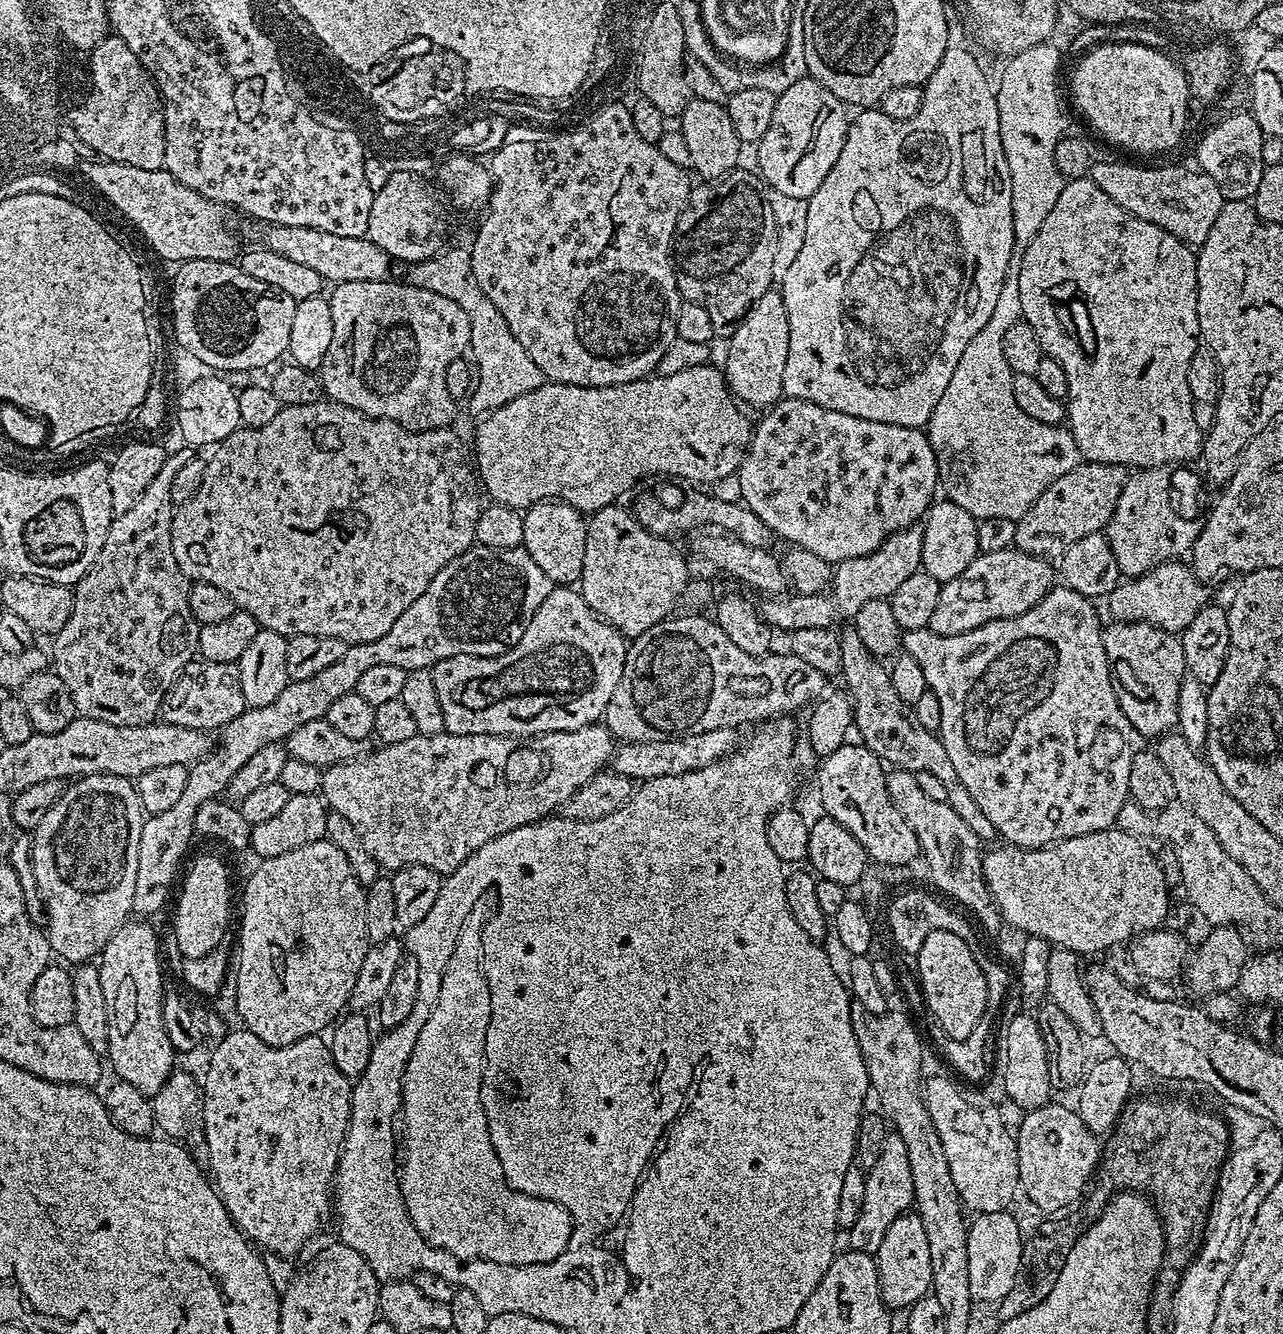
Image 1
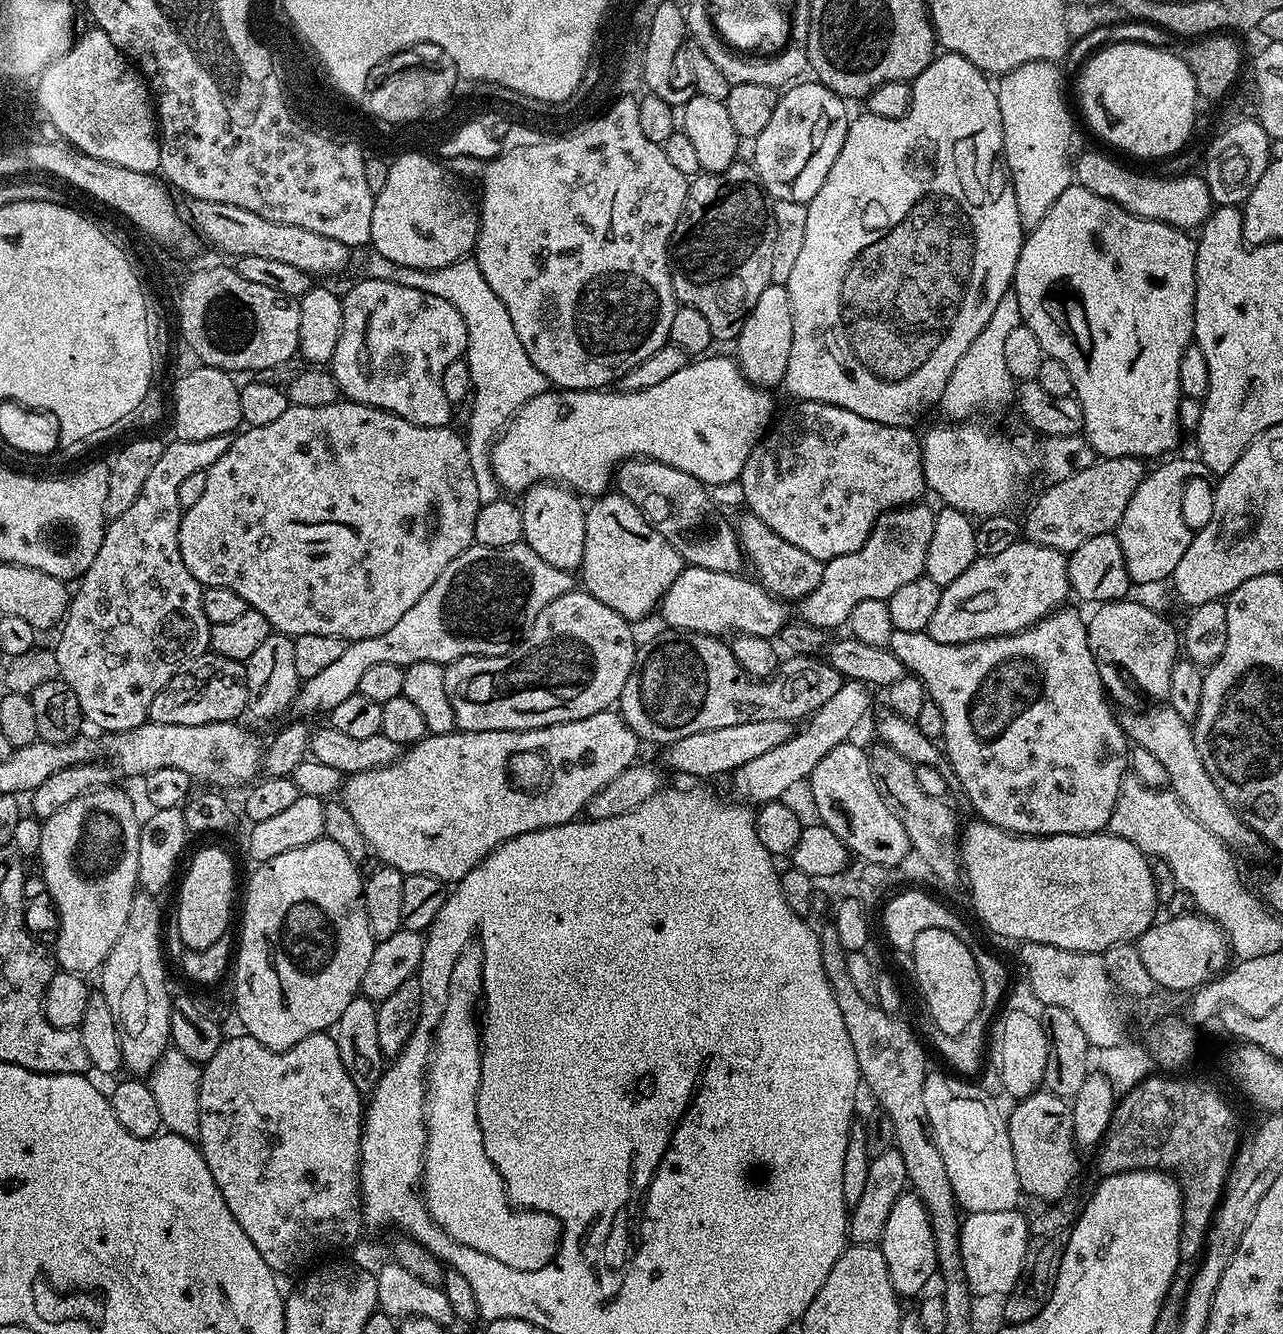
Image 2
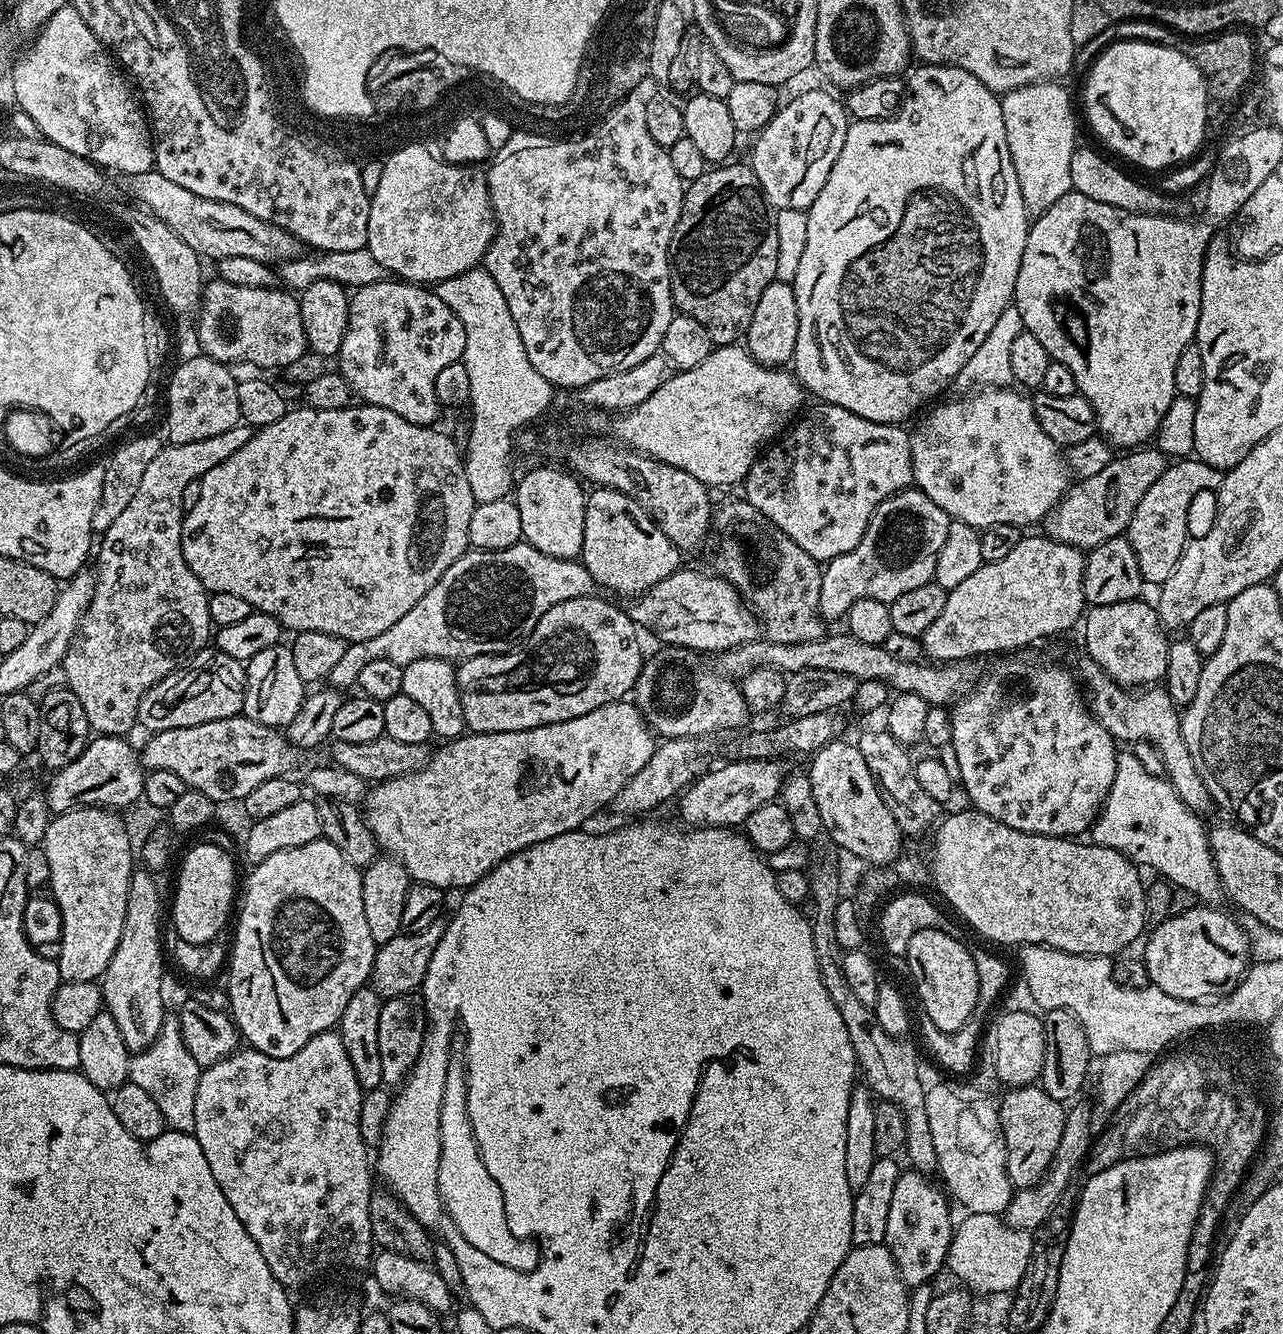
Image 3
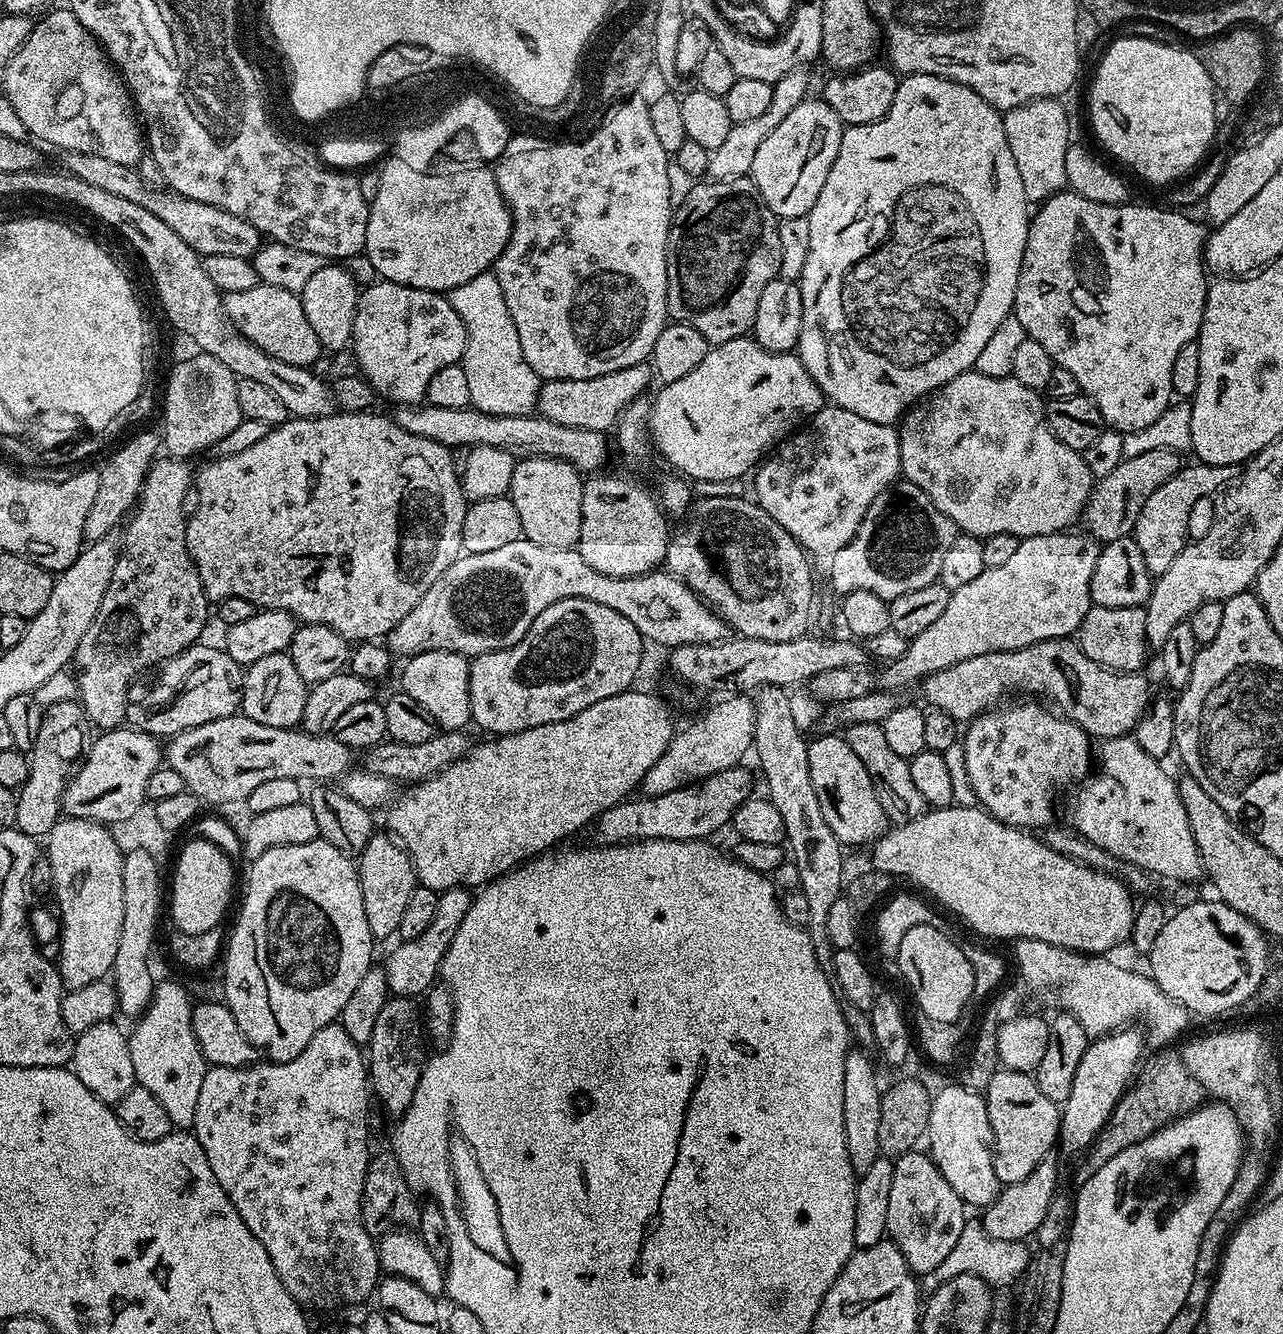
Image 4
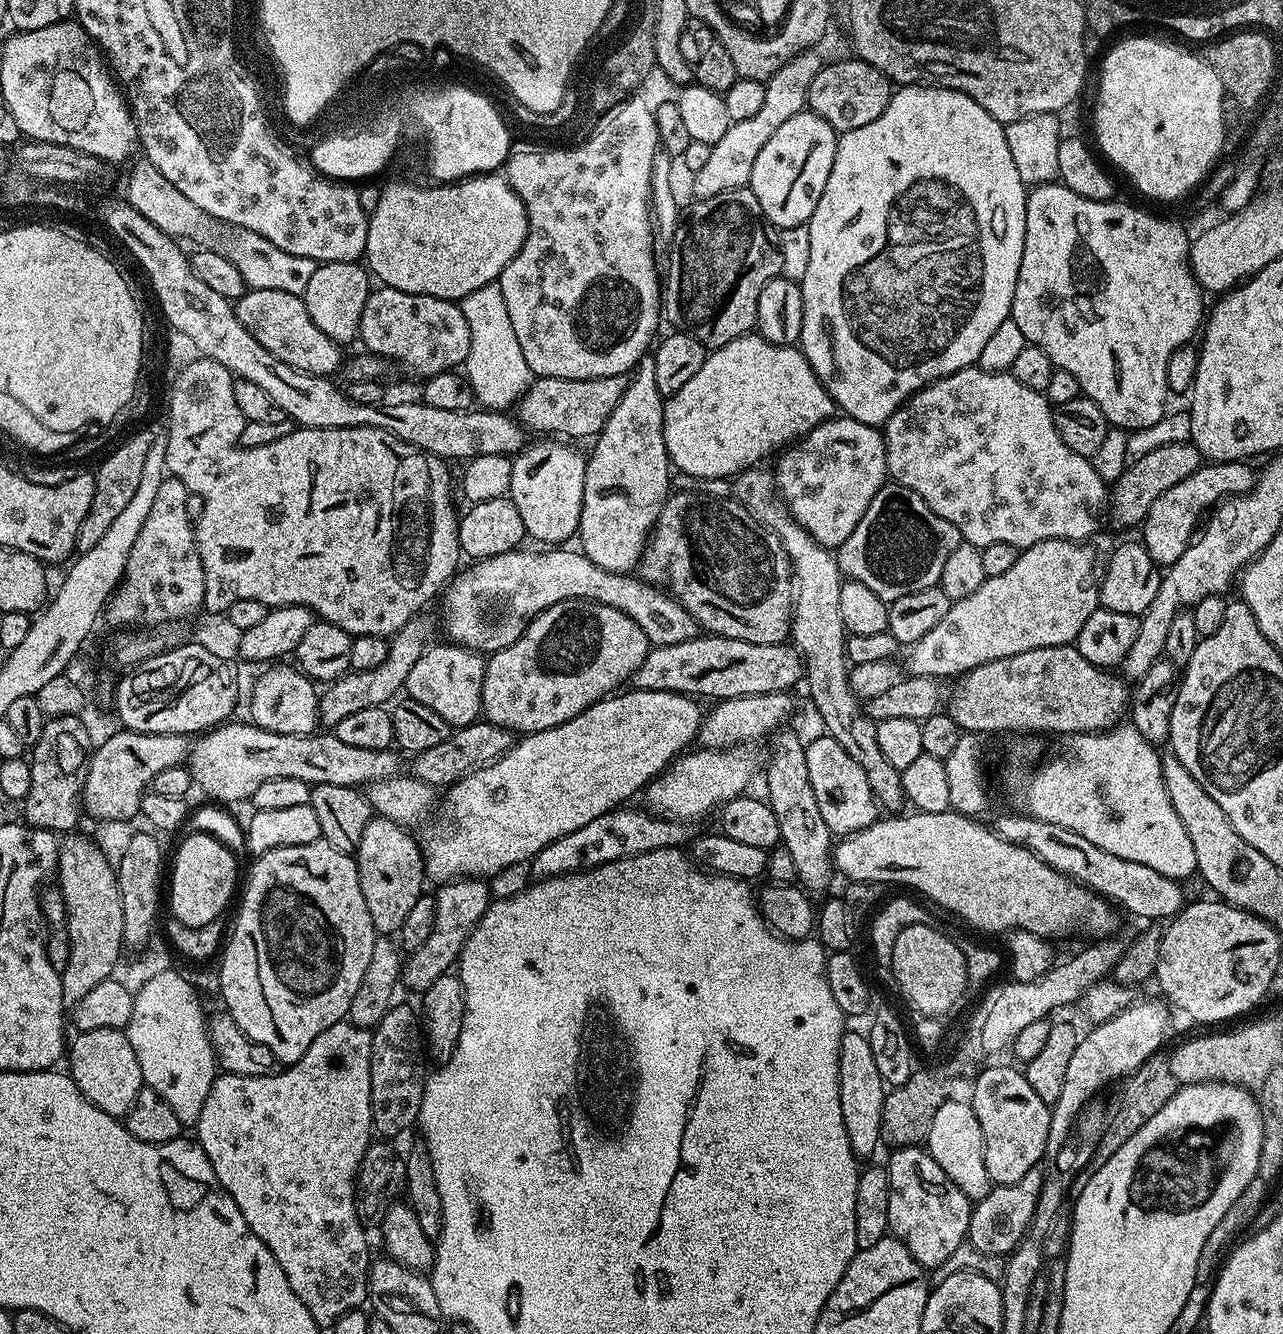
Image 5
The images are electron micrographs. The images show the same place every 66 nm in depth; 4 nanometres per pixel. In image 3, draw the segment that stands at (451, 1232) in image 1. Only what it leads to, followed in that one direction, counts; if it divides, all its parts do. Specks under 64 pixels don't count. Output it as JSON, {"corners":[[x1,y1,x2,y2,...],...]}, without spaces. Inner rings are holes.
{"corners":[[463,1063,447,1065,444,1074,444,1093,440,1107,440,1161,438,1162,438,1190,444,1203,444,1210,449,1218,458,1226,462,1238,470,1242,470,1246,478,1246,482,1254,494,1258,494,1262,502,1262,502,1266,510,1266,510,1270,528,1272,538,1263,538,1244,532,1238,517,1238,510,1227,510,1218,504,1212,502,1190,494,1178,490,1178,490,1170,486,1170,486,1162,482,1162,480,1148,476,1145,472,1123,468,1117,468,1082,466,1068]]}

